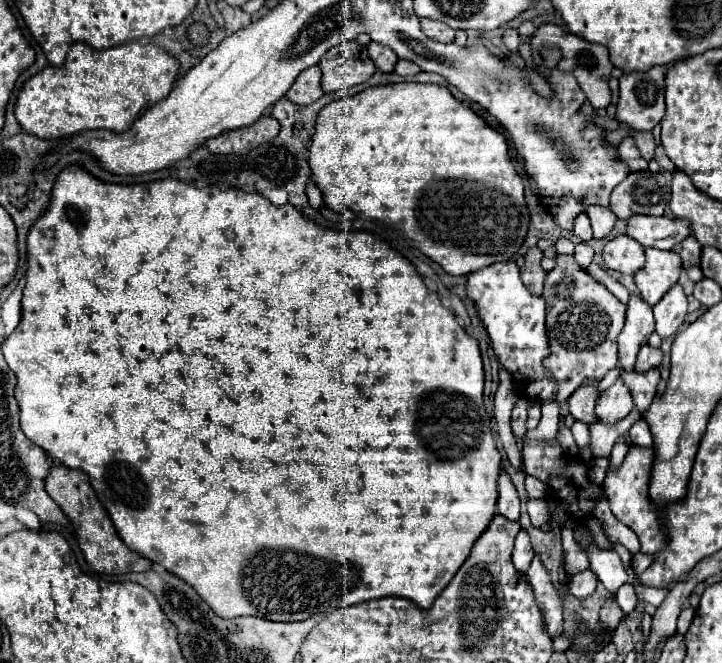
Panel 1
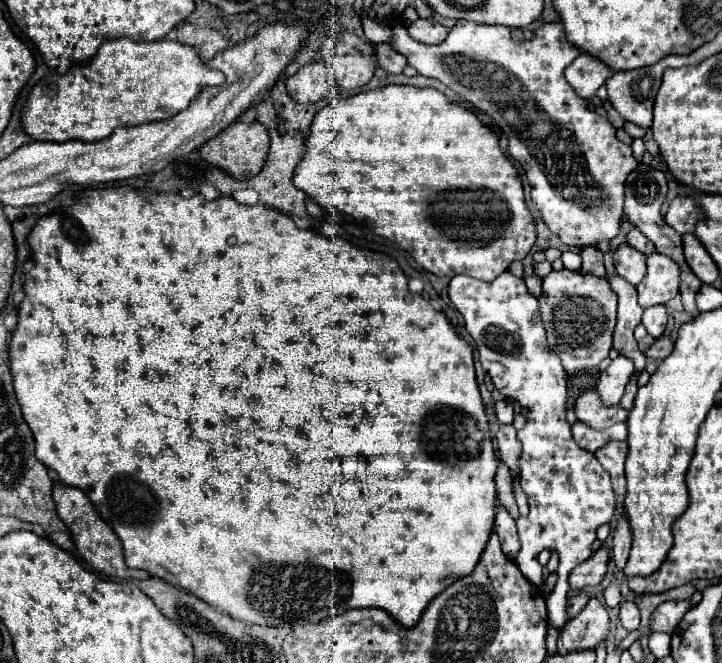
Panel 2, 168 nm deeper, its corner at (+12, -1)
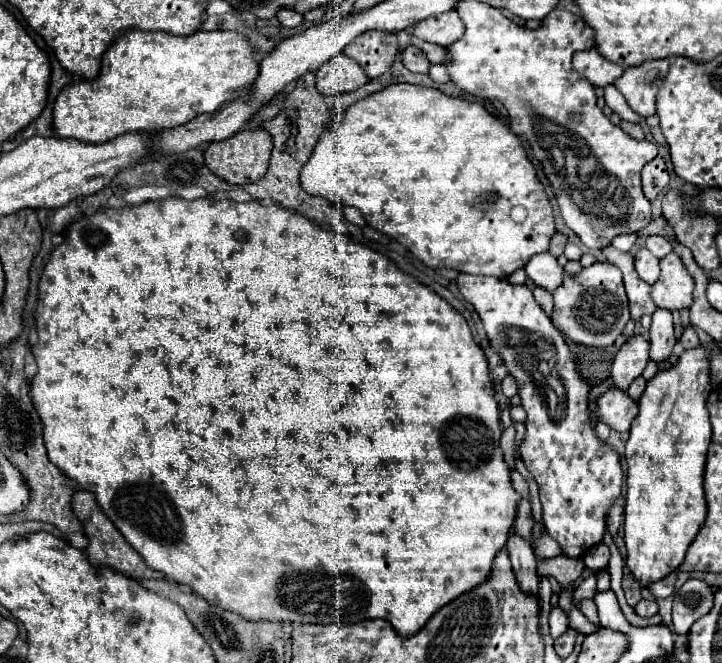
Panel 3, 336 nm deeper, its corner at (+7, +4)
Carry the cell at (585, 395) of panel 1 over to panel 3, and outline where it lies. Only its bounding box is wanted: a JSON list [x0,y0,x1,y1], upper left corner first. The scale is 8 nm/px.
[597,389,637,433]

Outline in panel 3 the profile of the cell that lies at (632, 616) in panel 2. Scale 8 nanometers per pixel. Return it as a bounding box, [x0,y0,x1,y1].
[635,601,657,617]

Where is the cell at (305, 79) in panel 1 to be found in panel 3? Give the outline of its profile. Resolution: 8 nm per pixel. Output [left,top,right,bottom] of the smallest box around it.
[315,53,369,95]

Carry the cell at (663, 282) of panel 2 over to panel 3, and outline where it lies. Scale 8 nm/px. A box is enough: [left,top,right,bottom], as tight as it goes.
[651,253,693,311]

